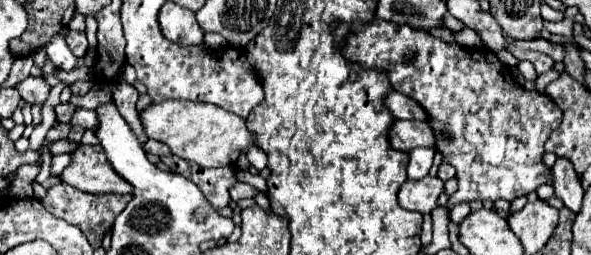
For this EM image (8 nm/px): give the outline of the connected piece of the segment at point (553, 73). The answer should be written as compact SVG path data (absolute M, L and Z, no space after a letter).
M551 70L539 75L536 79L537 92L539 94L543 94L544 88L546 87L546 85L548 85L553 80L557 79L559 76L560 76L560 73L557 72L556 70Z

